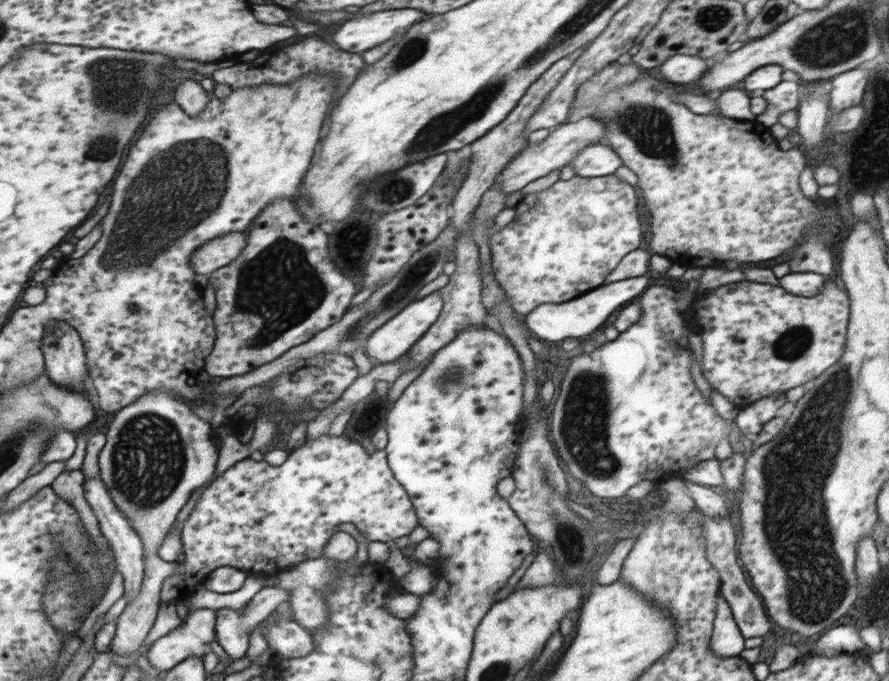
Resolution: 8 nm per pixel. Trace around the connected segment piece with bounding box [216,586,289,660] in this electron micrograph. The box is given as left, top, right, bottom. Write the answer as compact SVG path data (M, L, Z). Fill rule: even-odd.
M264 586L243 609L218 610L217 641L230 659L244 659L252 630L271 616L279 604L289 600L288 598L289 592L275 586Z

